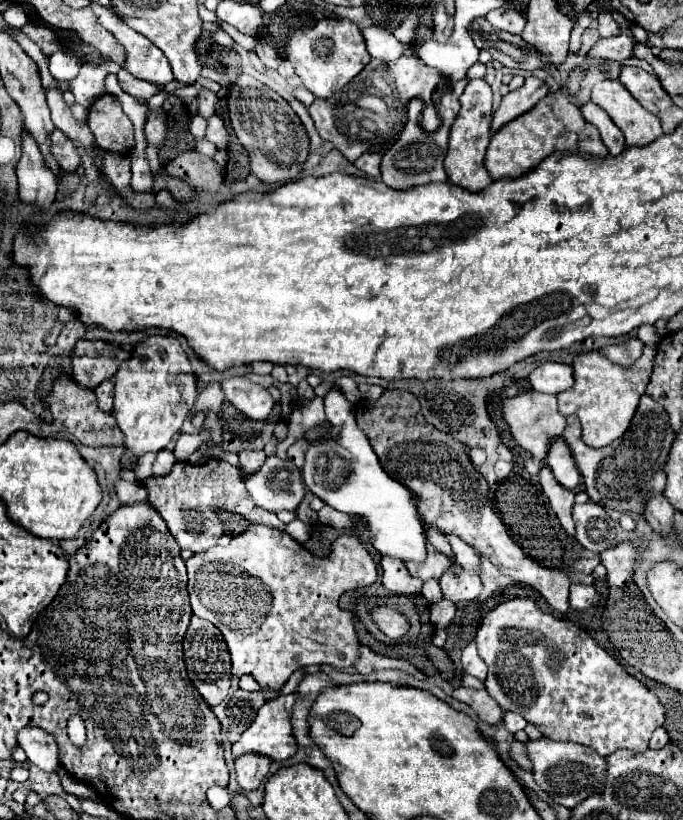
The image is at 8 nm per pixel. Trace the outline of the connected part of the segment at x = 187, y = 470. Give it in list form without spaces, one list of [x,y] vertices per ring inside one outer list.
[[[208,460],[202,466],[192,466],[188,462],[176,462],[172,472],[166,476],[150,476],[144,480],[144,486],[148,490],[148,500],[154,504],[154,508],[162,514],[162,518],[168,524],[170,534],[176,538],[180,548],[186,548],[190,552],[202,552],[218,542],[222,536],[220,518],[216,518],[218,508],[226,506],[248,506],[248,520],[252,524],[260,522],[264,526],[272,526],[278,530],[284,530],[286,524],[278,520],[274,512],[268,512],[264,508],[258,508],[248,494],[244,482],[240,480],[240,474],[234,466],[222,460]]]

